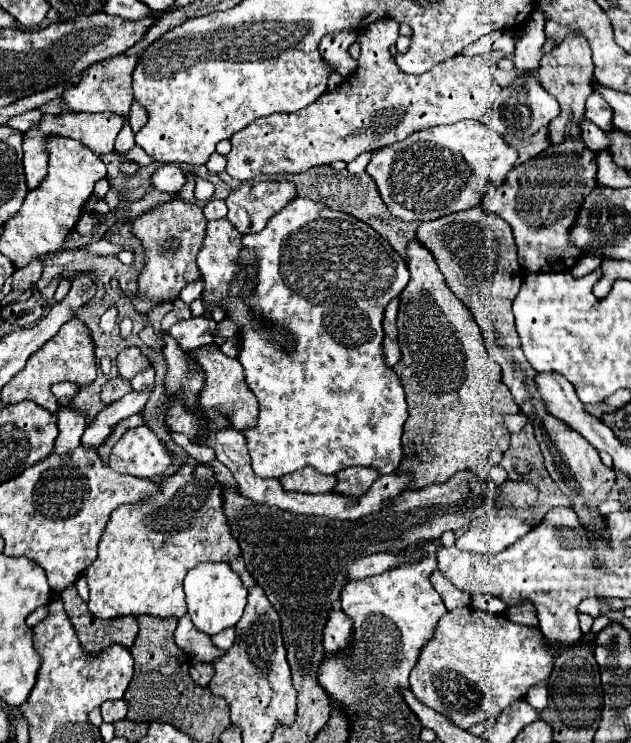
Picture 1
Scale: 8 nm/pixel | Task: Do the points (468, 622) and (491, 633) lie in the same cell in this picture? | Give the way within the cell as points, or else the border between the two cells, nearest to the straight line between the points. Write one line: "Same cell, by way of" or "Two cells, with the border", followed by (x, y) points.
Same cell, by way of (479, 628)

